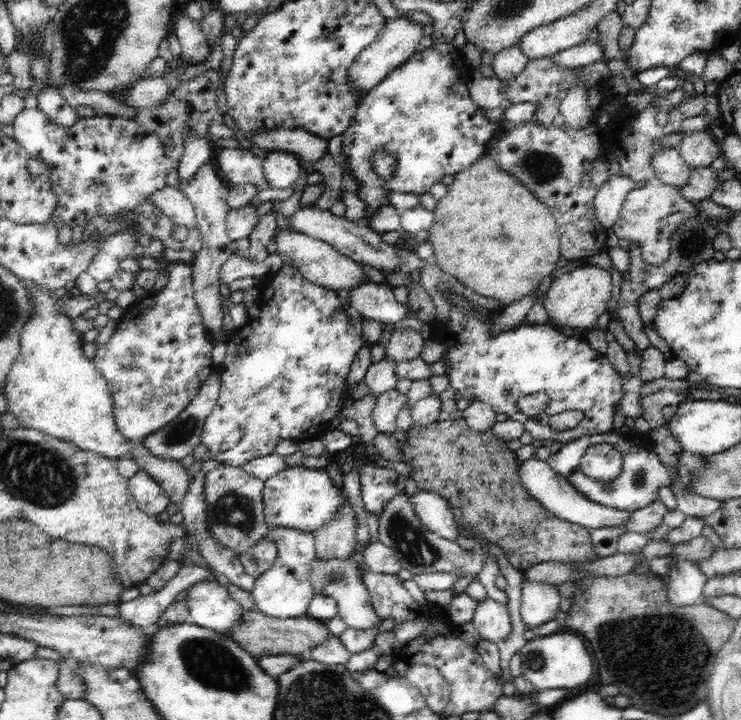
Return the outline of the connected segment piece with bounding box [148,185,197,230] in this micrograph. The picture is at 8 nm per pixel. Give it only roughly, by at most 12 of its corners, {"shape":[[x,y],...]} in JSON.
{"shape":[[177,186],[148,196],[174,225],[197,226],[192,202]]}

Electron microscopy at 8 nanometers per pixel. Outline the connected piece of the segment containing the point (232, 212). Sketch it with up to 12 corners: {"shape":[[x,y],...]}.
{"shape":[[248,203],[229,209],[226,228],[231,240],[248,238],[274,203]]}

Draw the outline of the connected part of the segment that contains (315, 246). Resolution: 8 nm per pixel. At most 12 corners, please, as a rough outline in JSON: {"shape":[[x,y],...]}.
{"shape":[[274,231],[276,253],[310,282],[349,292],[359,262],[327,242]]}

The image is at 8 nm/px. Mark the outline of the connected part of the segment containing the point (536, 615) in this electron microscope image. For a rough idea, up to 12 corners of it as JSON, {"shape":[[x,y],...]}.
{"shape":[[522,582],[520,614],[536,628],[554,620],[562,602],[557,586]]}

